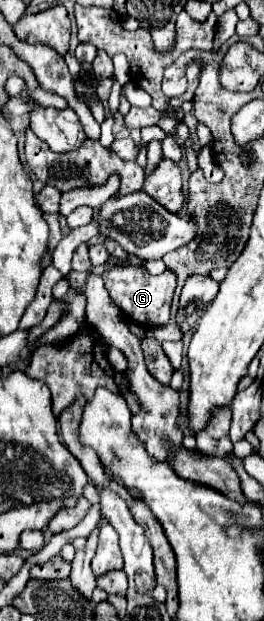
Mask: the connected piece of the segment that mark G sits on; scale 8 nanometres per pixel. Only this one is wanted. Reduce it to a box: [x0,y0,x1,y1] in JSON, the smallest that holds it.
[102,265,176,329]

